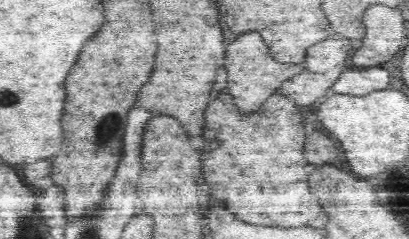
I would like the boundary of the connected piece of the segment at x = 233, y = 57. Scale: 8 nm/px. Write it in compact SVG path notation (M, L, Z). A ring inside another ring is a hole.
M246 30L238 34L228 46L226 46L226 70L228 70L228 92L234 94L234 100L240 110L256 110L260 108L271 94L278 92L280 85L286 79L301 73L304 63L284 64L277 61L270 53L264 38L258 30Z

